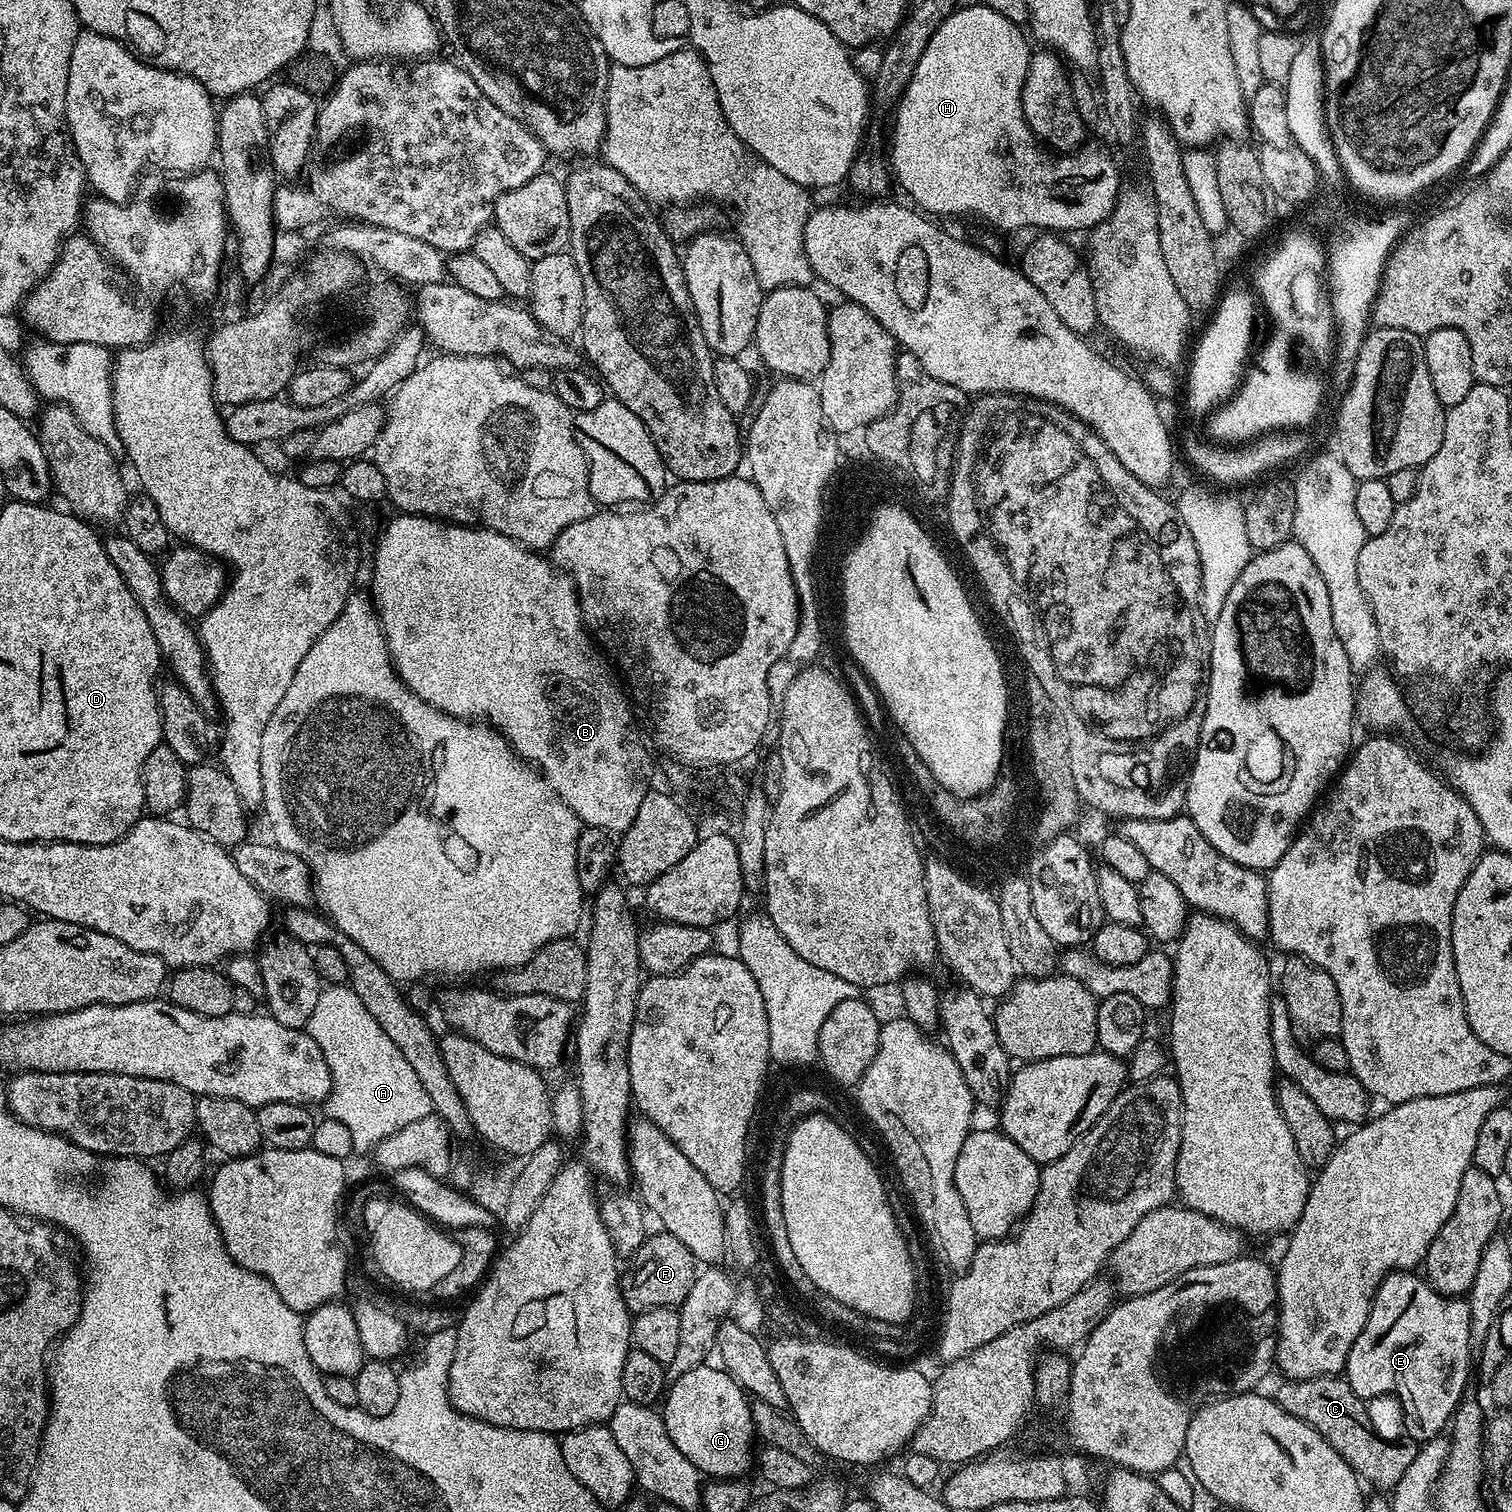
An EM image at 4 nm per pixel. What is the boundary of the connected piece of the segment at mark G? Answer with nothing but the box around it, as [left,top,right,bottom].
[662,1367,754,1480]

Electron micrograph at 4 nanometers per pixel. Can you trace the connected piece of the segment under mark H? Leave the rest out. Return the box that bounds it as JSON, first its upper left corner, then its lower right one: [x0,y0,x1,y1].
[887,6,1122,234]

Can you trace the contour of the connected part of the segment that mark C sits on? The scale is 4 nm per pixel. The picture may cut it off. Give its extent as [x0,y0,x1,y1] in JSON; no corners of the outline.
[1274,1375,1417,1490]

